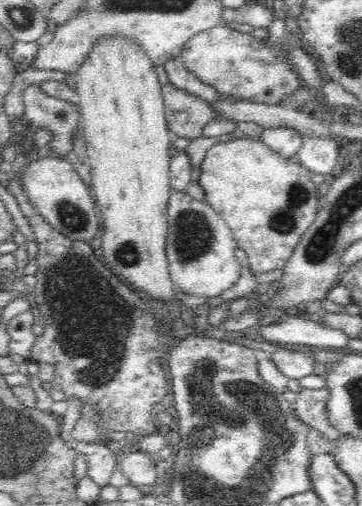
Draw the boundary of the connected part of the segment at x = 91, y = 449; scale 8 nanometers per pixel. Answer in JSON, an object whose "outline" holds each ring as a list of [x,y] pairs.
{"outline":[[[73,436],[65,439],[71,450],[77,455],[82,454],[87,463],[86,475],[97,485],[103,487],[109,484],[109,480],[115,471],[119,471],[120,454],[111,452],[104,443],[85,443],[73,439]]]}

